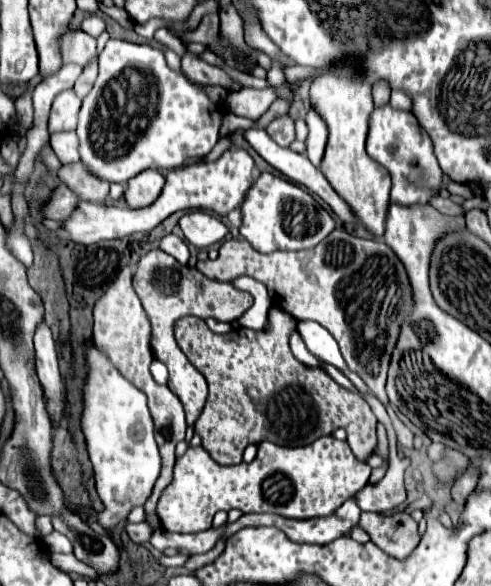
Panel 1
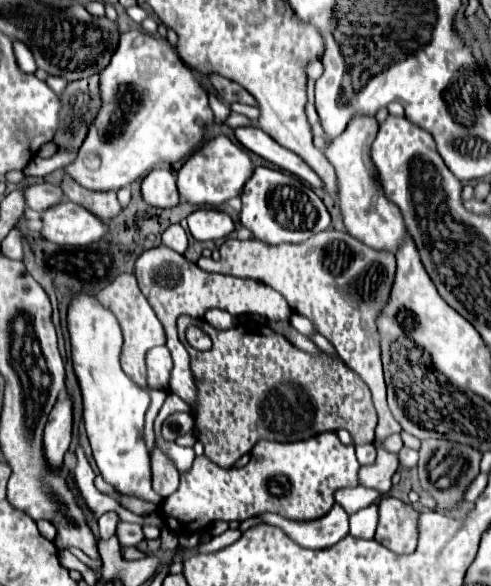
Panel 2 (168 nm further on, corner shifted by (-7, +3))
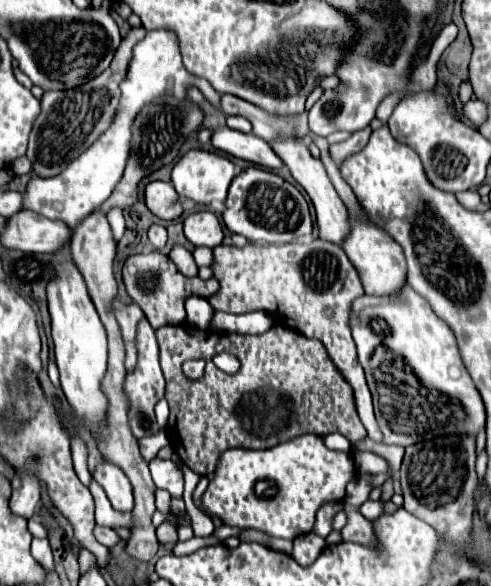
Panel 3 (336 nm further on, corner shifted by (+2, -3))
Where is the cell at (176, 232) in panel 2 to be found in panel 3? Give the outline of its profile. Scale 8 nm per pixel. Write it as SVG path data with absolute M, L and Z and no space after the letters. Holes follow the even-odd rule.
M153 224L153 226L149 228L147 236L149 236L149 242L151 242L151 246L153 246L155 250L161 250L161 248L165 246L165 242L167 242L167 230L165 230L163 226L157 226L157 224Z

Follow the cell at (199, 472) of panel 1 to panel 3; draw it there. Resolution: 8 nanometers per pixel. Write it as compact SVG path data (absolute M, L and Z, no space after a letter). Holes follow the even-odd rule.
M305 434L269 450L227 450L219 456L217 468L203 496L203 506L221 518L223 524L261 530L275 538L293 540L305 532L311 532L317 510L327 502L341 502L345 498L345 486L357 476L353 456L349 452L329 450L321 436Z

